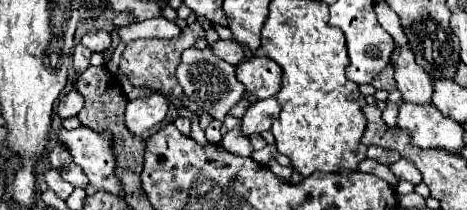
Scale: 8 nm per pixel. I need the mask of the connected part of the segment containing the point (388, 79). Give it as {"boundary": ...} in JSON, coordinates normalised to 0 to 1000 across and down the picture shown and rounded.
{"boundary":[[[835,295],[835,324],[827,343],[814,343],[801,381],[797,410],[805,429],[848,429],[848,381],[844,381],[844,305]]]}

